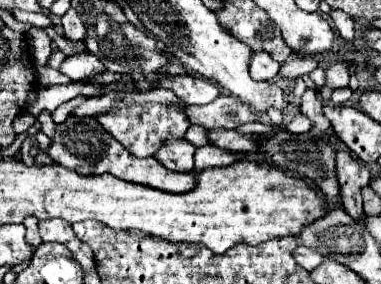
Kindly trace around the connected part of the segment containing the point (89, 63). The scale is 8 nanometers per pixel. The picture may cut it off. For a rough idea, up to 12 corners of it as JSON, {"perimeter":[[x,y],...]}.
{"perimeter":[[90,52],[68,56],[66,76],[92,76],[106,68]]}

